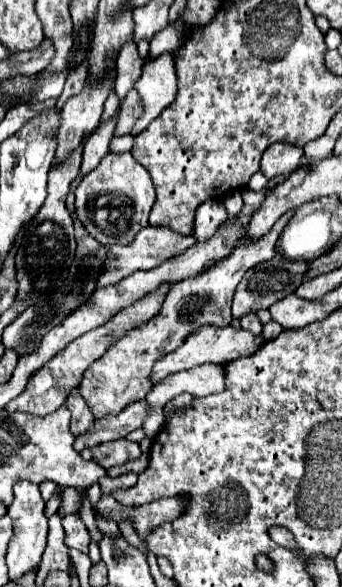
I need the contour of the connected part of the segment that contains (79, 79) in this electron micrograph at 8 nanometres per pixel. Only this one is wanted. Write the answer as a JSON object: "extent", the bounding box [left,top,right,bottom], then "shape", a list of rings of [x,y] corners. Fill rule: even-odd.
{"extent":[56,64,89,110],"shape":[[[81,64],[75,70],[71,71],[66,80],[64,89],[57,100],[56,107],[58,110],[62,109],[67,100],[64,97],[71,97],[78,94],[84,87],[86,79],[88,77],[89,64]],[[69,86],[71,88],[71,94],[69,94]]]}

